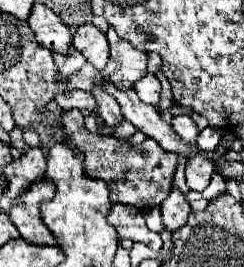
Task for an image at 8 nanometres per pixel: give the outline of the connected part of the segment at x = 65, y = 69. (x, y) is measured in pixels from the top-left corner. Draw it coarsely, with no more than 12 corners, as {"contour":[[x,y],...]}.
{"contour":[[76,49],[72,57],[54,53],[60,81],[78,73],[86,63]]}

